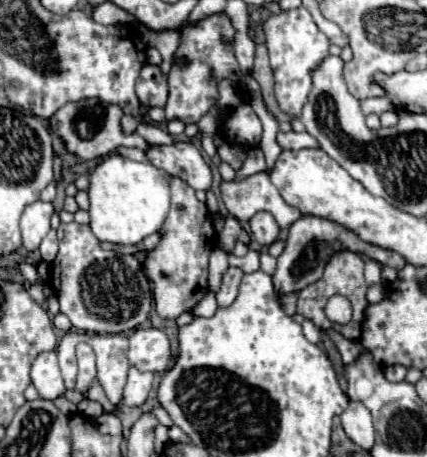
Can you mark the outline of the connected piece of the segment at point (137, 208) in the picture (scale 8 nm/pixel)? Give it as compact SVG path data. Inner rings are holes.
M109 155L103 159L103 163L89 175L91 187L89 187L89 199L91 199L91 229L99 241L115 243L115 245L135 245L143 241L147 235L157 233L167 219L169 213L169 177L149 161L137 163L121 155Z

